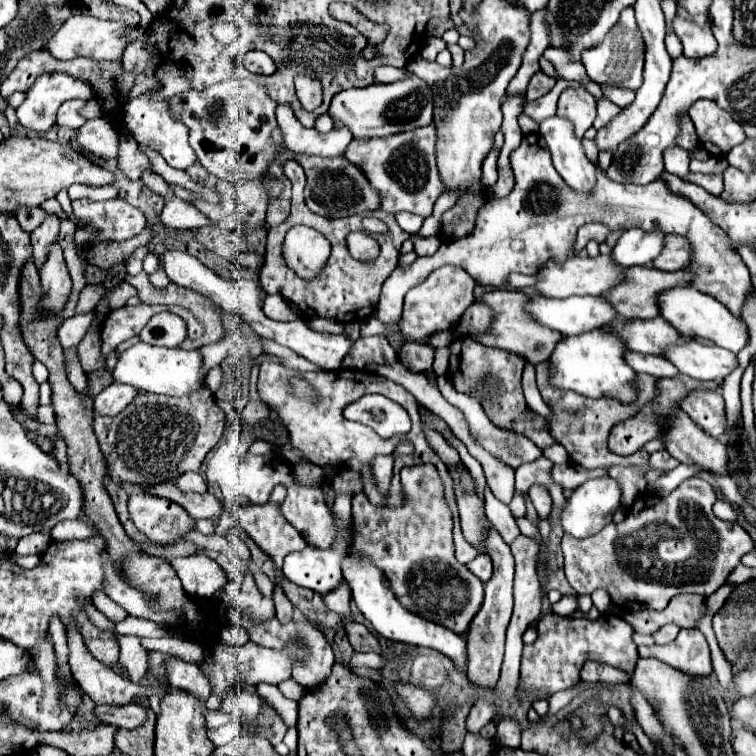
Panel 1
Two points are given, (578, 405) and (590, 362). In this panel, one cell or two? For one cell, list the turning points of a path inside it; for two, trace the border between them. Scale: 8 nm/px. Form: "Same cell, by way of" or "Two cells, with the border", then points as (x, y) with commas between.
Two cells, with the border (555, 387), (559, 388), (561, 391), (574, 391), (577, 392), (579, 395), (588, 396), (588, 398), (609, 398)

